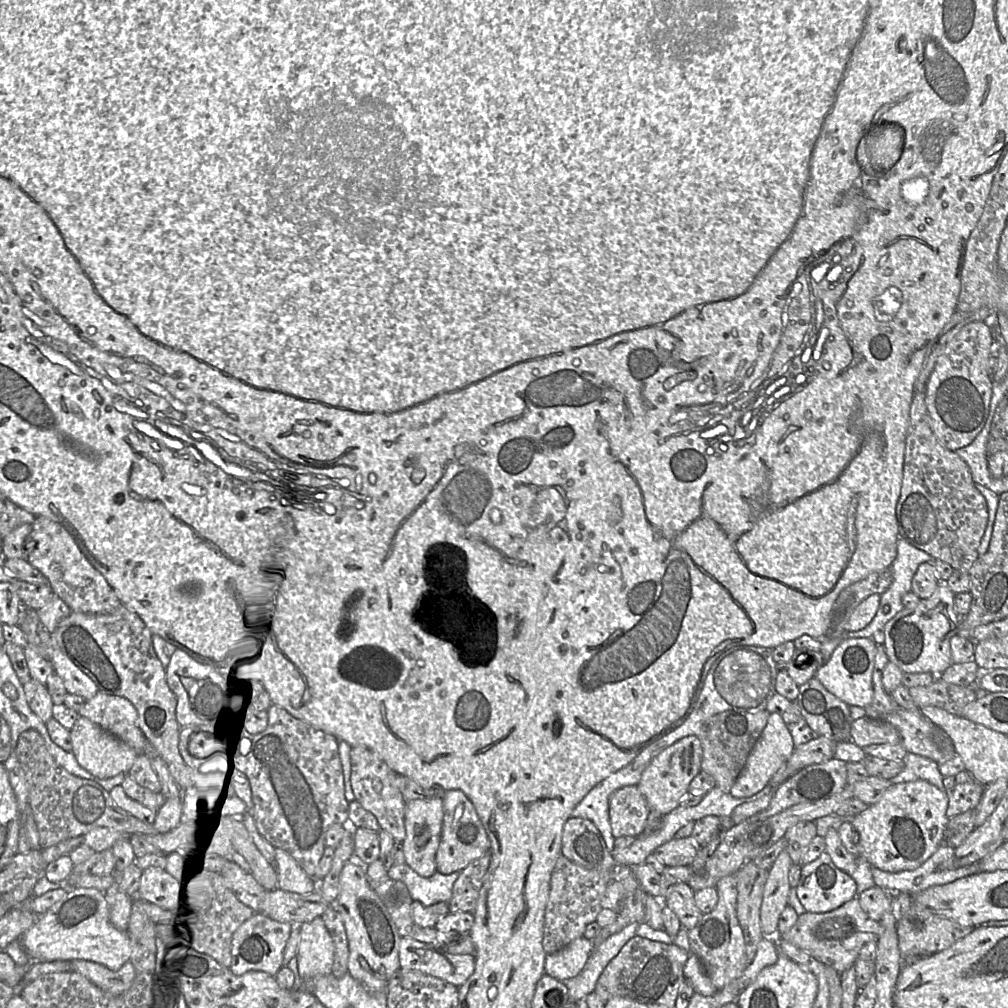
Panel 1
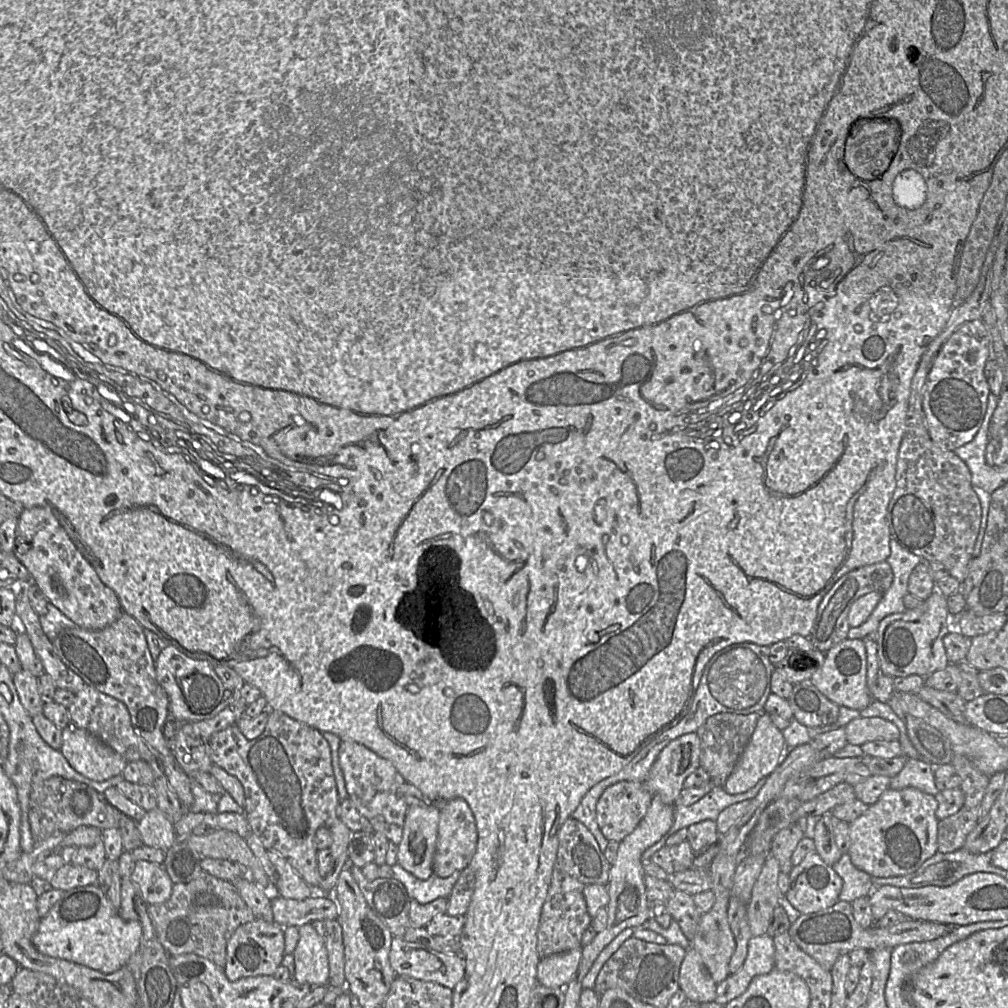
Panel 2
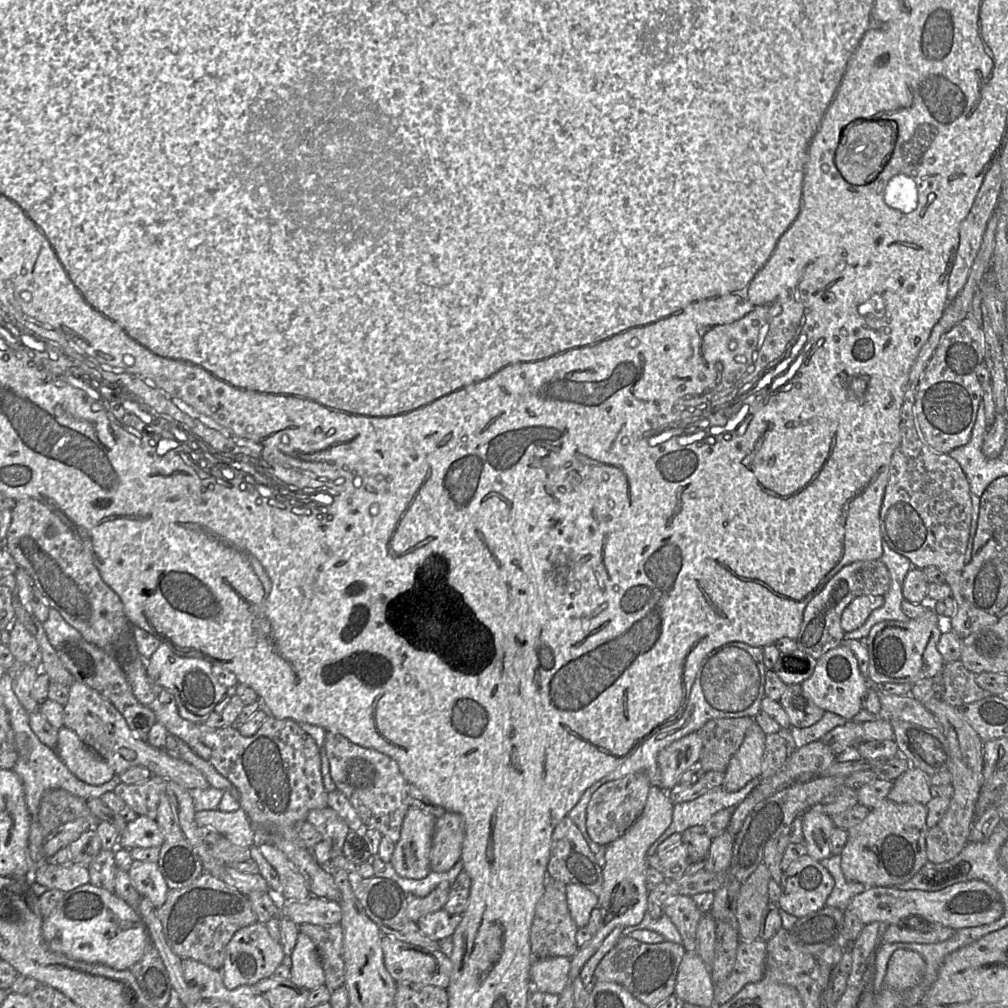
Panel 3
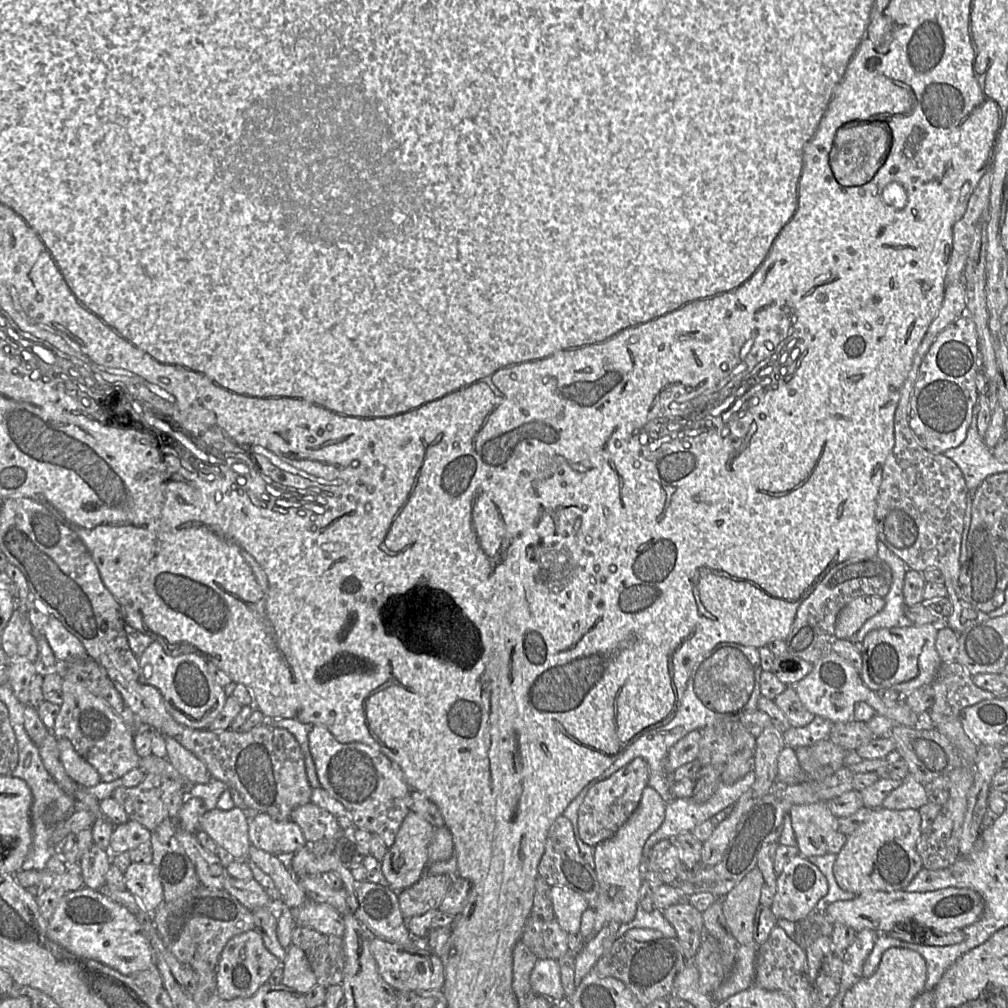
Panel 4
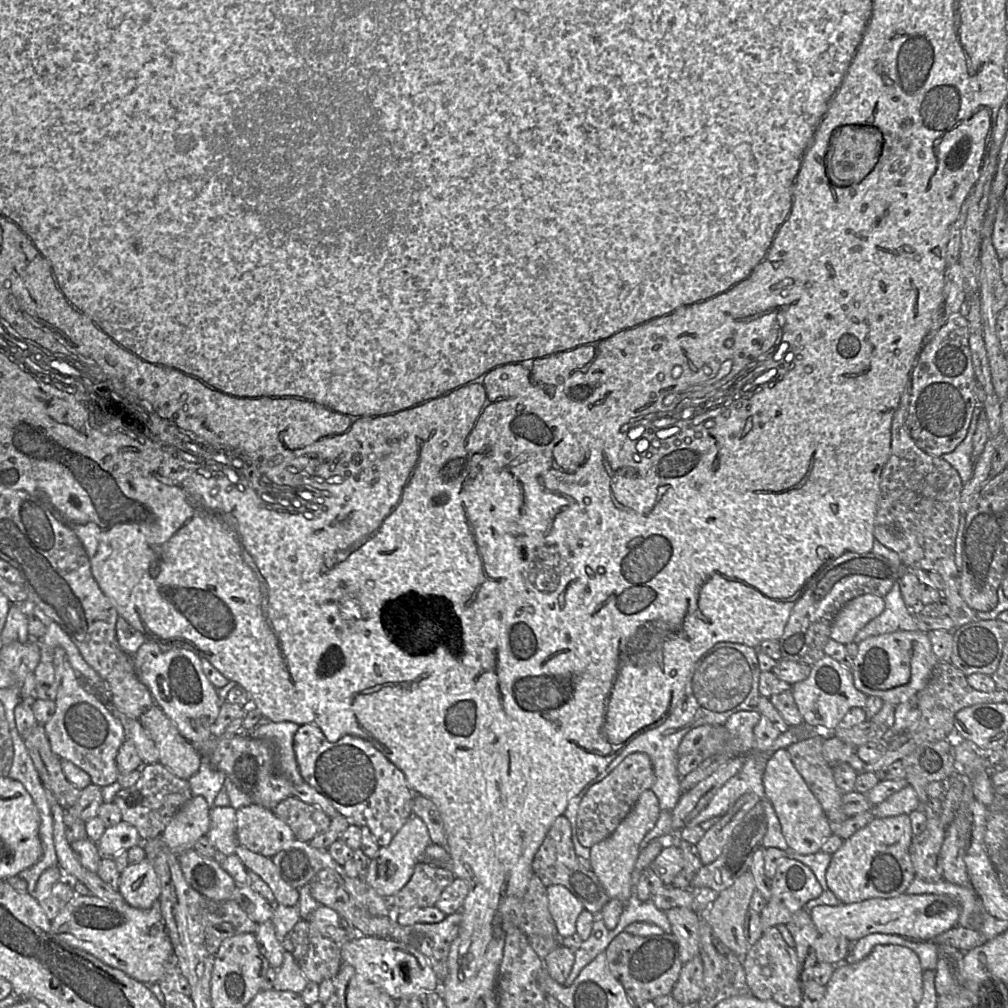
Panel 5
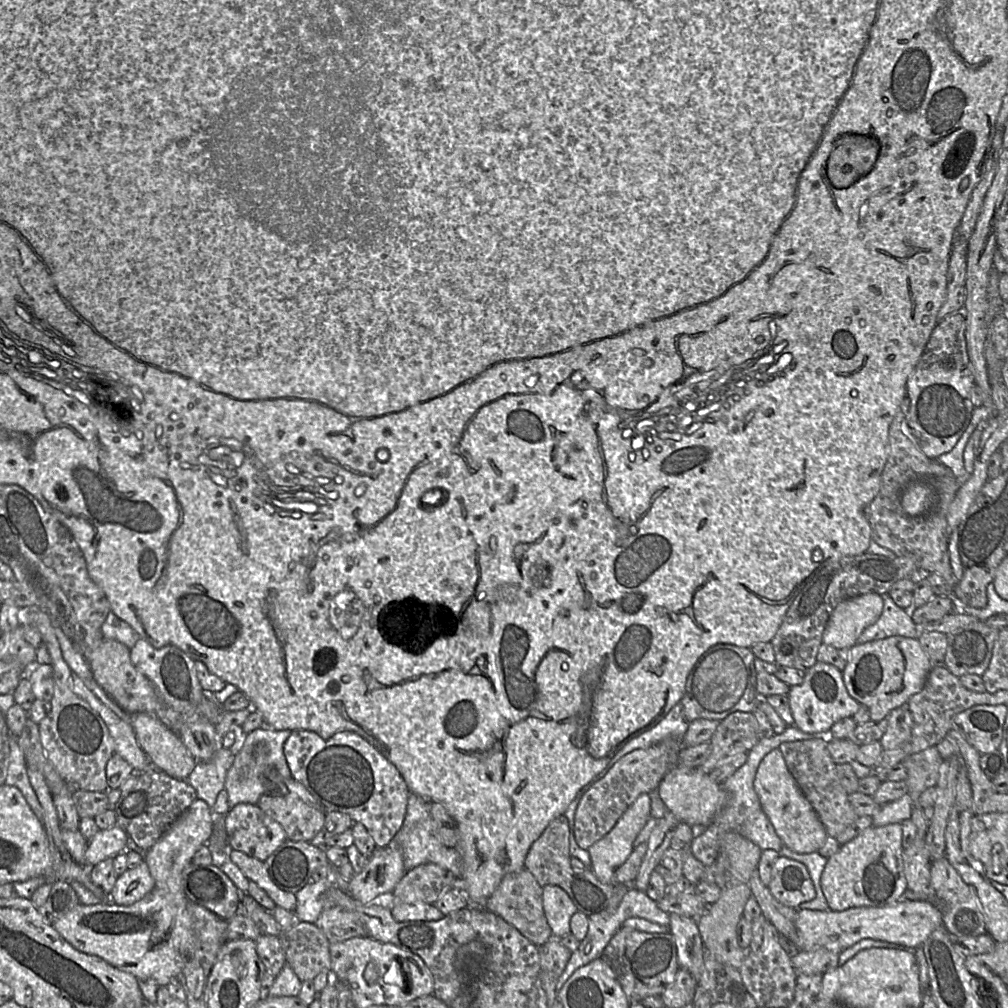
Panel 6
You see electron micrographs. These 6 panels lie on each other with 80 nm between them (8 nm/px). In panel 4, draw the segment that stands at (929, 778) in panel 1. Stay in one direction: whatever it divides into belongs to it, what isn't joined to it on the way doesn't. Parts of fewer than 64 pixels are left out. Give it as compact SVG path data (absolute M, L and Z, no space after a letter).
M908 774L902 780L901 785L884 799L881 807L890 810L918 810L926 803L928 803L926 787Z

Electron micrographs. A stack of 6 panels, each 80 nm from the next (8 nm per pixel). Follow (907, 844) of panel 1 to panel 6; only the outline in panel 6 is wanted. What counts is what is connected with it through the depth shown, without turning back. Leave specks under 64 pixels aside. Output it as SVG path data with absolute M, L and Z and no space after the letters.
M902 824L870 826L827 859L820 884L829 910L853 907L884 907L902 899L907 889L903 871Z

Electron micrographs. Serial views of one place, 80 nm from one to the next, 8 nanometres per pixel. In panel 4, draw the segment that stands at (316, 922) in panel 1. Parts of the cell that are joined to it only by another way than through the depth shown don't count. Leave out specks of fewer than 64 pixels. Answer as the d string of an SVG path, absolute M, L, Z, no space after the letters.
M289 946L282 968L283 976L281 983L294 988L301 994L308 993L317 985L315 974L309 965L304 951L297 946Z

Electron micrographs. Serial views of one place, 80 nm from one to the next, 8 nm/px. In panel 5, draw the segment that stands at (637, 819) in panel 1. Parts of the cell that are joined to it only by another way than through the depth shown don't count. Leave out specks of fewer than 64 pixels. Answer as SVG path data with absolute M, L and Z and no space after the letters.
M636 752L627 756L607 777L594 784L583 797L577 814L579 843L591 848L609 837L631 812L642 792L651 789L655 774L649 756Z

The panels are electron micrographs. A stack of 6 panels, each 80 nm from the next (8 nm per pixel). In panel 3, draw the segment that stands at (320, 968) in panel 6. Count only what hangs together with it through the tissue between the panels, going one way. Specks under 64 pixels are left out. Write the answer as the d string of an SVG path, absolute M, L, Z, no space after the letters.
M340 923L321 926L313 924L299 925L299 932L307 935L315 944L324 971L324 985L332 992L344 984L343 931Z

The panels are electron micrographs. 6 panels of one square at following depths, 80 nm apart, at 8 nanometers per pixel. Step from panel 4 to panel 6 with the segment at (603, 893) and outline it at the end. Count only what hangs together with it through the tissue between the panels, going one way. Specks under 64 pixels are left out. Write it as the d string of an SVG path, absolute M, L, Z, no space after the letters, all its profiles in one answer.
M650 794L640 795L611 831L587 849L591 871L603 884L615 884L614 874L630 856L634 841L651 817Z

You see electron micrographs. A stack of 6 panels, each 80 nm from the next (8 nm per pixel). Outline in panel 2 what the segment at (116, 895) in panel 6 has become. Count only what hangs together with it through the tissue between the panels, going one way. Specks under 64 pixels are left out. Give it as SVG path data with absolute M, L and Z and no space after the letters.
M148 861L136 862L131 881L147 905L160 905L167 902L174 886L163 865Z

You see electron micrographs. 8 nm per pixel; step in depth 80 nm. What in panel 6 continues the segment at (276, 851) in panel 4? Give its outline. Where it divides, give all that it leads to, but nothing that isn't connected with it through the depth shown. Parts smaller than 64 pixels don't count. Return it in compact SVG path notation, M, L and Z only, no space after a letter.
M239 803L235 805L224 815L224 823L229 848L263 862L288 840L283 827L266 815L257 804Z

